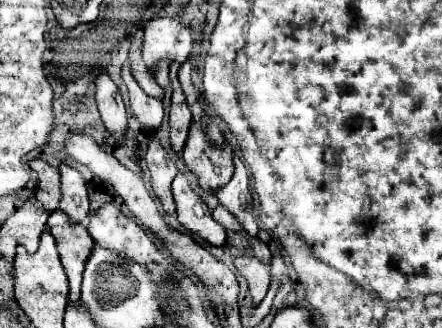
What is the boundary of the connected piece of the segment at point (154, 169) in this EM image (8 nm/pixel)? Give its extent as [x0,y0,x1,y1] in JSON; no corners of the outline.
[146,138,178,214]

